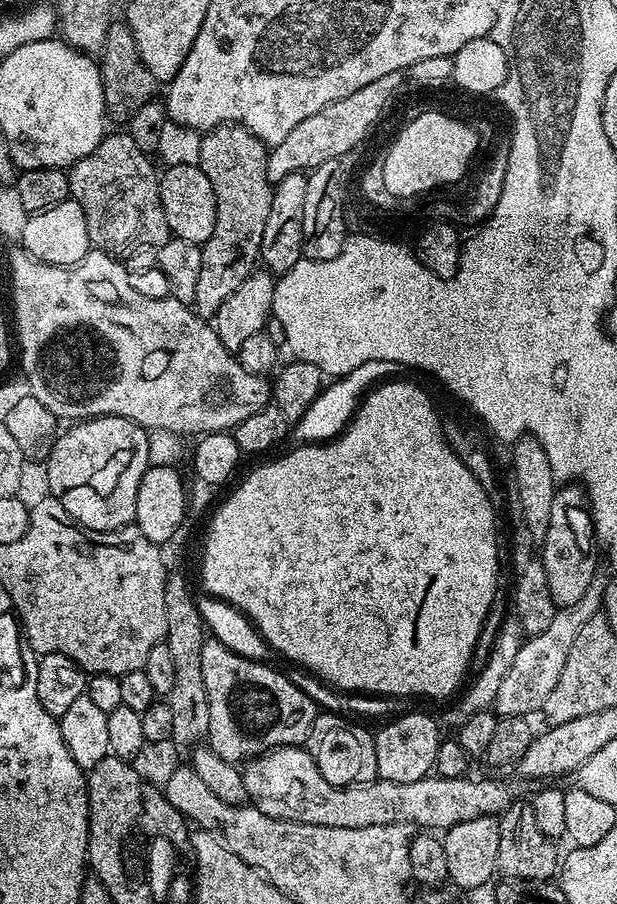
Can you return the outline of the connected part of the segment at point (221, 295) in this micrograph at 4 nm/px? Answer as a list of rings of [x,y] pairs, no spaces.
[[[220,124],[210,132],[200,136],[200,162],[198,167],[206,178],[210,178],[210,187],[214,190],[216,217],[214,234],[202,245],[202,266],[198,269],[198,286],[194,286],[194,298],[190,302],[197,316],[211,318],[216,315],[218,306],[242,284],[258,264],[262,246],[262,230],[266,230],[266,217],[270,214],[273,181],[268,178],[269,149],[250,130],[240,124]]]

